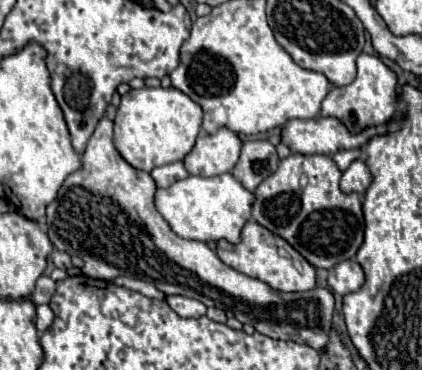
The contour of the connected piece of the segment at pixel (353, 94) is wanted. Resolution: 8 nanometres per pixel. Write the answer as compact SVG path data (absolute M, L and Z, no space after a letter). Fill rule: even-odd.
M361 54L357 58L355 80L349 86L331 88L331 92L321 104L321 114L339 118L351 130L361 130L367 126L383 124L385 120L393 118L397 108L397 74L391 68L387 68L377 54Z

